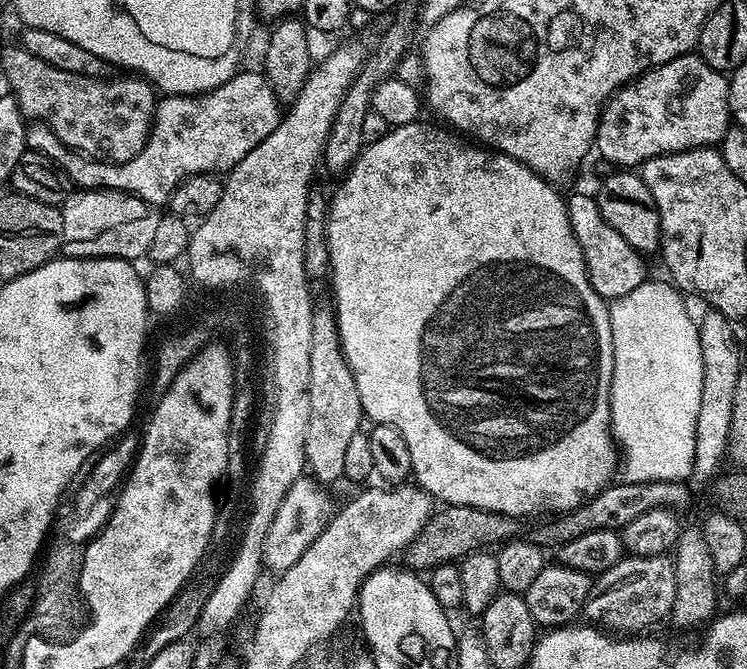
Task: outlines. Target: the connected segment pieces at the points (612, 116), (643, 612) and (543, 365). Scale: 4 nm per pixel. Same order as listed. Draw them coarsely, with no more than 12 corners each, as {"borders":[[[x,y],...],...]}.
{"borders":[[[699,54],[600,111],[595,151],[632,170],[719,145],[728,81]],[[667,555],[599,573],[583,619],[647,633],[674,606]],[[415,122],[328,205],[365,417],[445,505],[613,483],[565,197]]]}

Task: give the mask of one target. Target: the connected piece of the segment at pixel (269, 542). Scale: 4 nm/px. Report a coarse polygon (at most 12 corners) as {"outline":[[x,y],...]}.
{"outline":[[319,483],[290,486],[266,534],[264,568],[290,570],[334,515]]}

